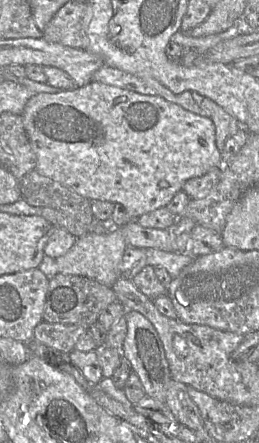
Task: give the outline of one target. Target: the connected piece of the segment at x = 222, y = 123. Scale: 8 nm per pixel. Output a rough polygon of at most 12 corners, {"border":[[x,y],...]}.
{"border":[[191,93],[210,114],[216,147],[223,156],[227,139],[242,127],[212,100]]}

